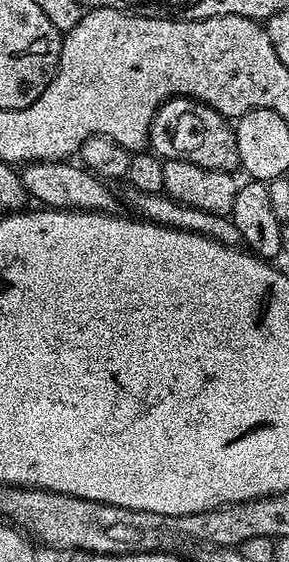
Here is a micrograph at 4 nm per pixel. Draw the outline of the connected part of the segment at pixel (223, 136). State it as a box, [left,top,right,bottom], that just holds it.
[149,97,240,174]

